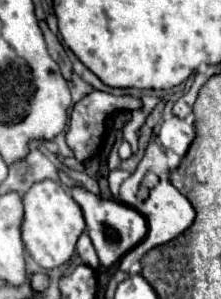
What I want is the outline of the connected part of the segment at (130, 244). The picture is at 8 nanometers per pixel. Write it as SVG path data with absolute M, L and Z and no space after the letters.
M71 187L69 189L71 197L79 203L81 211L83 211L83 217L85 217L85 223L87 223L87 229L89 229L89 237L93 241L93 247L99 255L99 261L101 261L101 267L99 269L109 269L111 265L115 265L127 251L131 251L137 243L143 241L145 237L145 231L147 231L147 223L143 221L141 213L133 211L133 207L129 205L123 205L123 203L117 203L117 201L105 201L105 199L99 199L97 195L85 191L83 187Z

